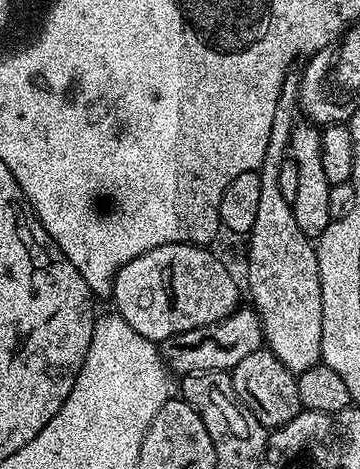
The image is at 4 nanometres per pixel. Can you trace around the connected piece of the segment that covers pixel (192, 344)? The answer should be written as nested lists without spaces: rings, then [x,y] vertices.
[[[239,306],[234,313],[220,322],[184,330],[172,338],[161,341],[162,359],[171,373],[185,374],[196,370],[230,372],[243,358],[248,358],[256,349],[263,347],[262,323],[257,312],[250,306]]]

